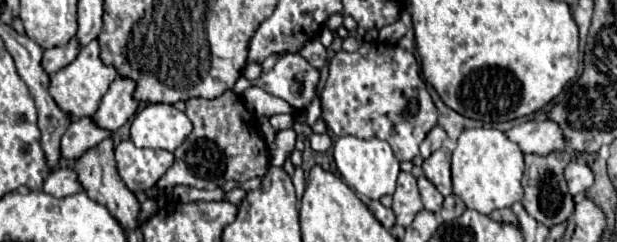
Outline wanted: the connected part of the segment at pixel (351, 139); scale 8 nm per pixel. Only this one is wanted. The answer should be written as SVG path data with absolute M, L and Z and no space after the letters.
M343 136L333 146L333 156L337 170L347 186L351 186L357 194L369 200L379 200L385 194L395 192L397 174L399 174L399 160L393 156L391 146L385 140L371 138L371 140L359 140L355 136Z

